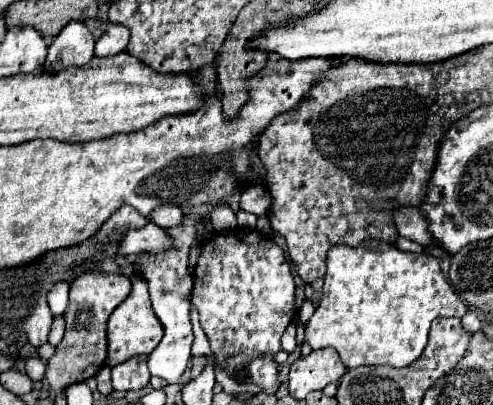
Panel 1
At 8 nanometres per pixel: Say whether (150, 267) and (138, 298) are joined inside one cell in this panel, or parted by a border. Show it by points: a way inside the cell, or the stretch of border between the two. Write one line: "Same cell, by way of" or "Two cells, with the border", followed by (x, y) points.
Two cells, with the border (138, 271), (148, 283), (152, 308), (163, 326), (163, 336), (160, 343), (147, 355)

